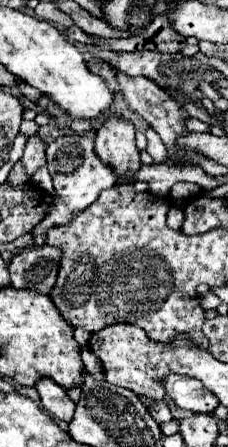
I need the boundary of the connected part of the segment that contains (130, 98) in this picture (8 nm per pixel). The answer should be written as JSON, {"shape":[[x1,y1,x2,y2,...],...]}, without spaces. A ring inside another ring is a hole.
{"shape":[[115,72,115,80,129,108,145,118,157,130,167,150,173,152,175,138,187,132,183,126,183,120,187,118,185,110,181,110,181,106,163,88,143,76,131,78,127,74]]}

